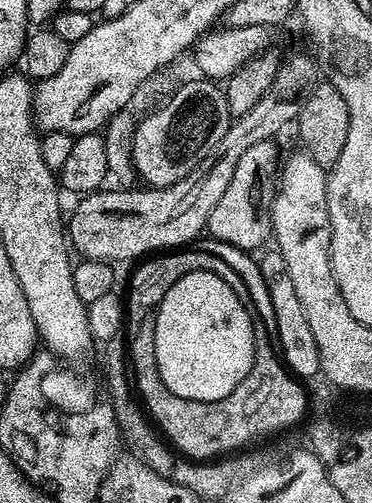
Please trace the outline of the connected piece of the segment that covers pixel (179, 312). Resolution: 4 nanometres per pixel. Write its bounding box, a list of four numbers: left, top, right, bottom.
[154,273,254,403]

